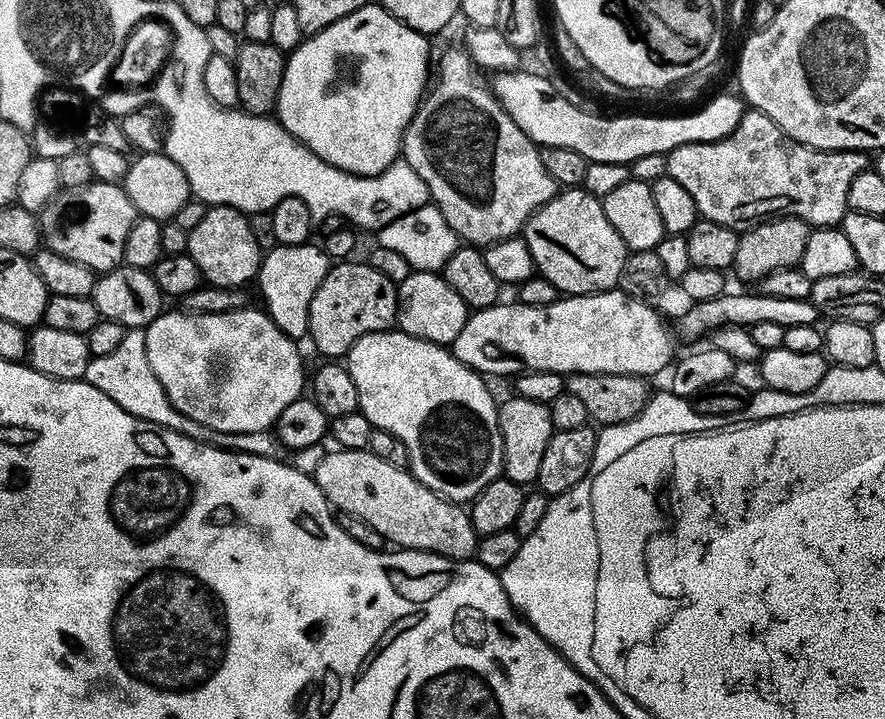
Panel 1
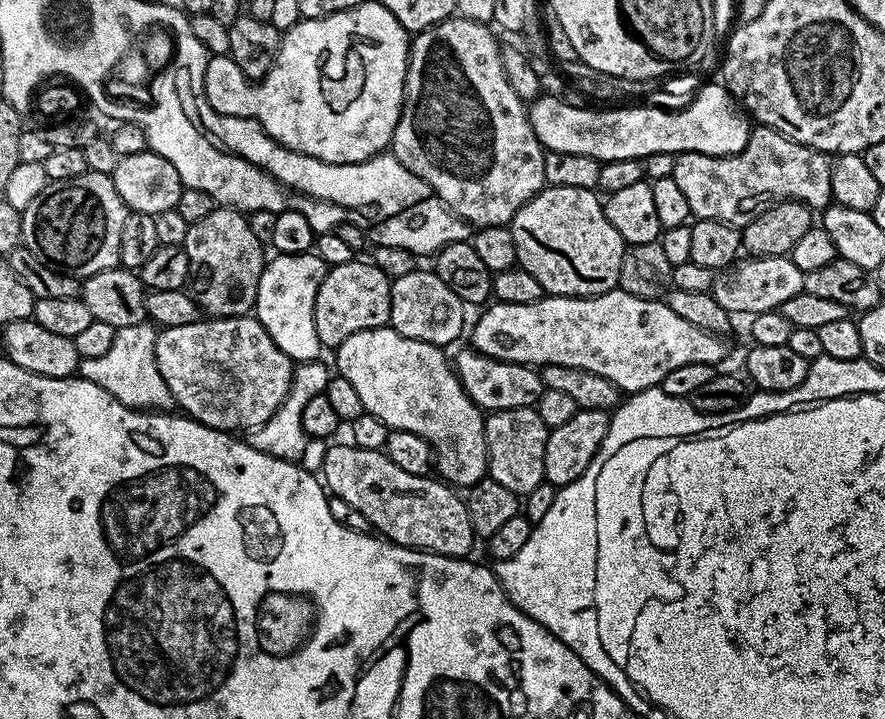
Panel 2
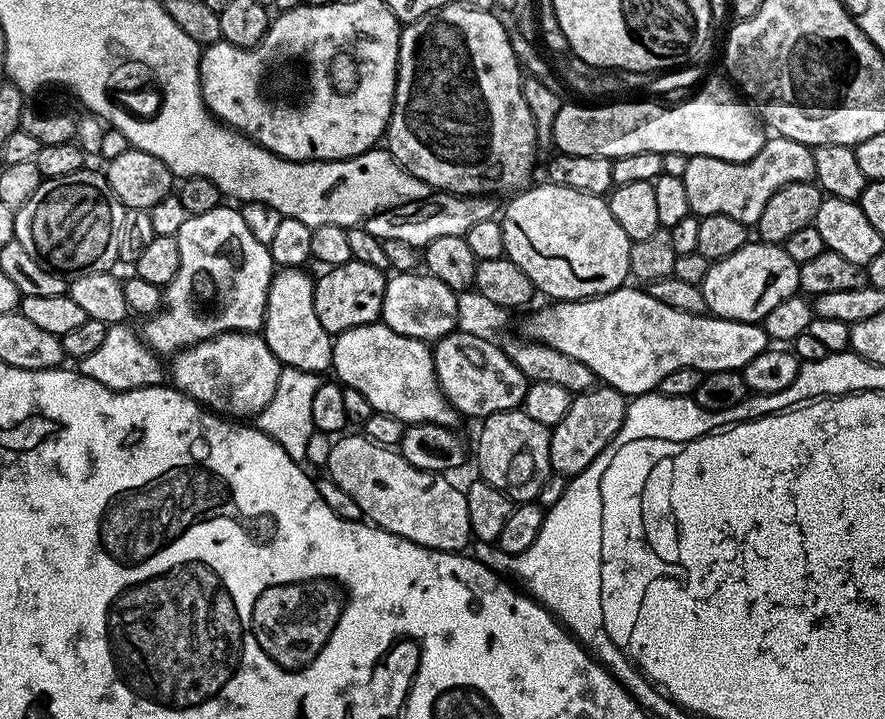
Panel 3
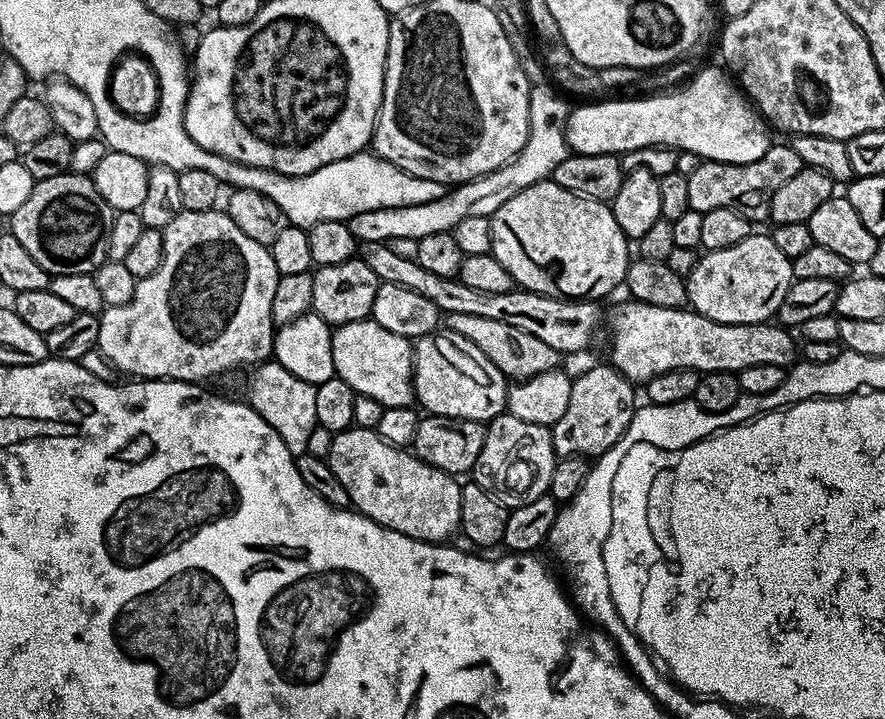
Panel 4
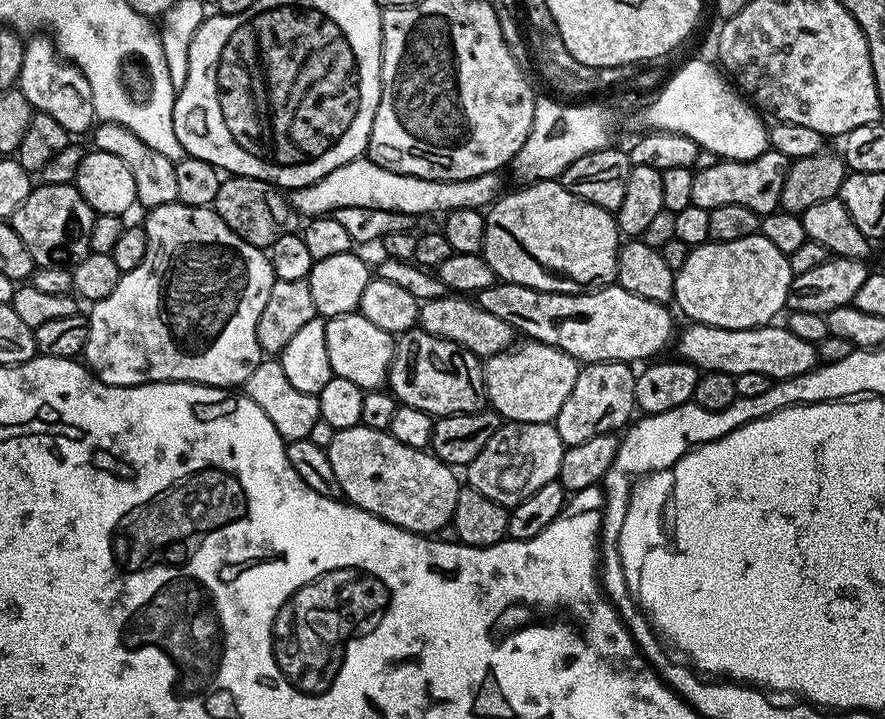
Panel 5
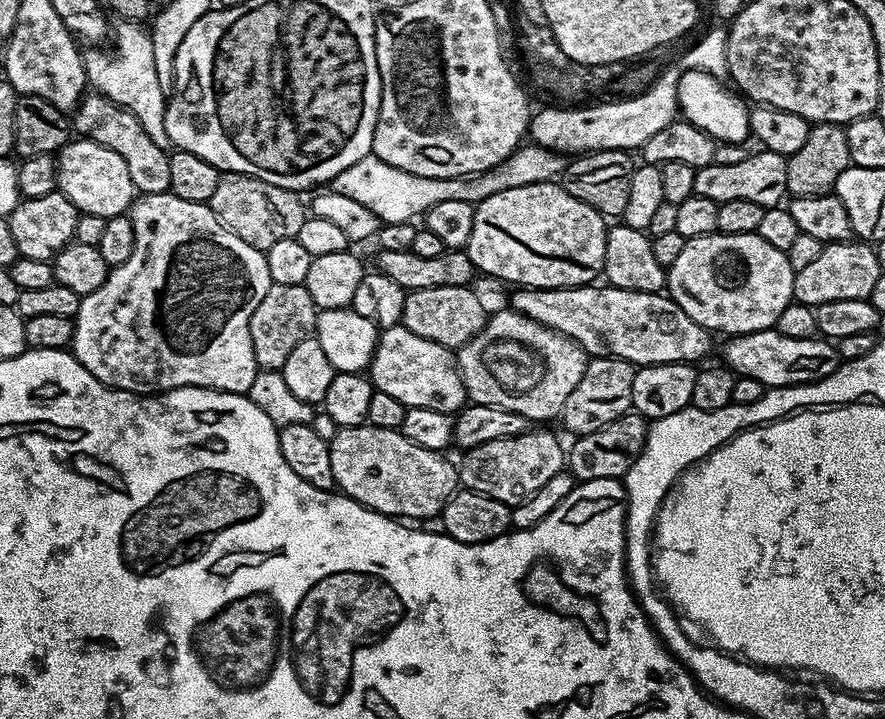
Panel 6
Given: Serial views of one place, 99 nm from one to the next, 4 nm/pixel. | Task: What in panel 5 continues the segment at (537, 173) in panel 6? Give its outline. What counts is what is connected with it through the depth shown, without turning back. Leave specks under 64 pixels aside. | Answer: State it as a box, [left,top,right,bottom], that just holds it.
[290,158,501,218]

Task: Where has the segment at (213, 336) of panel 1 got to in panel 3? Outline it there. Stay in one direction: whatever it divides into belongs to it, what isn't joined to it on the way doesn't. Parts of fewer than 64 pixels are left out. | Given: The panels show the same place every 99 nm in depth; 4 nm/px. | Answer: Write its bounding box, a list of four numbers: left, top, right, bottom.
[170,332,280,418]

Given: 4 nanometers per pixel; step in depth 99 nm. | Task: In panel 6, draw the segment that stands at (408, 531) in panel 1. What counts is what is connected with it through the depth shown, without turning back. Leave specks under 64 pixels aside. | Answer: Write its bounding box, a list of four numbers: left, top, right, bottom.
[328,422,458,522]

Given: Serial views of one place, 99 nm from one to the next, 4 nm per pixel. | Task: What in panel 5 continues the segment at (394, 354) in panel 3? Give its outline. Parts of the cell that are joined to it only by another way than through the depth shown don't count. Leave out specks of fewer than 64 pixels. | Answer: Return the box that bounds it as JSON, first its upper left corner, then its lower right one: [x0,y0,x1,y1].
[325,314,394,390]

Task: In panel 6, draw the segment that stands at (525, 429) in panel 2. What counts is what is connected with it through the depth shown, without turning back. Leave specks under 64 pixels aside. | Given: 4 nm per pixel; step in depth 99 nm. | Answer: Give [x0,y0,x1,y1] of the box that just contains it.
[458,430,566,506]

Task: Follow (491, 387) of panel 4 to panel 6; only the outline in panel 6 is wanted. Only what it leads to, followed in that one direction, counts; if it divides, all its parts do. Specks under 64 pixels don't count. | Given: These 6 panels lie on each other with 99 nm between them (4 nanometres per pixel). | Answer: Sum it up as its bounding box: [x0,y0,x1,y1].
[370,323,469,414]

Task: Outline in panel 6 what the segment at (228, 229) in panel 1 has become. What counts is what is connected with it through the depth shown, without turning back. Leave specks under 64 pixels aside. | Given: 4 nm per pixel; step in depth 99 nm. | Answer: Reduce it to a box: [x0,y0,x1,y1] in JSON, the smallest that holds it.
[70,190,273,394]

